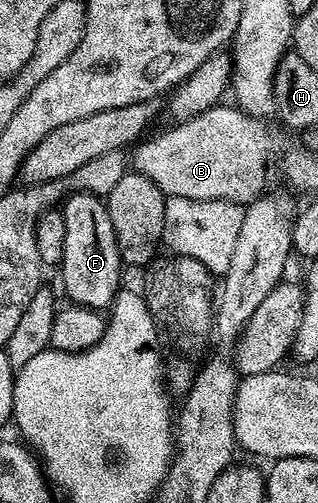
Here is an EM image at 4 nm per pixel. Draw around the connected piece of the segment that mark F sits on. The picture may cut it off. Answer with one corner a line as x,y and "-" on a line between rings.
77,192
63,199
62,209
66,220
66,248
58,267
62,290
72,297
69,299
75,305
107,311
122,289
122,263
105,199
91,192

